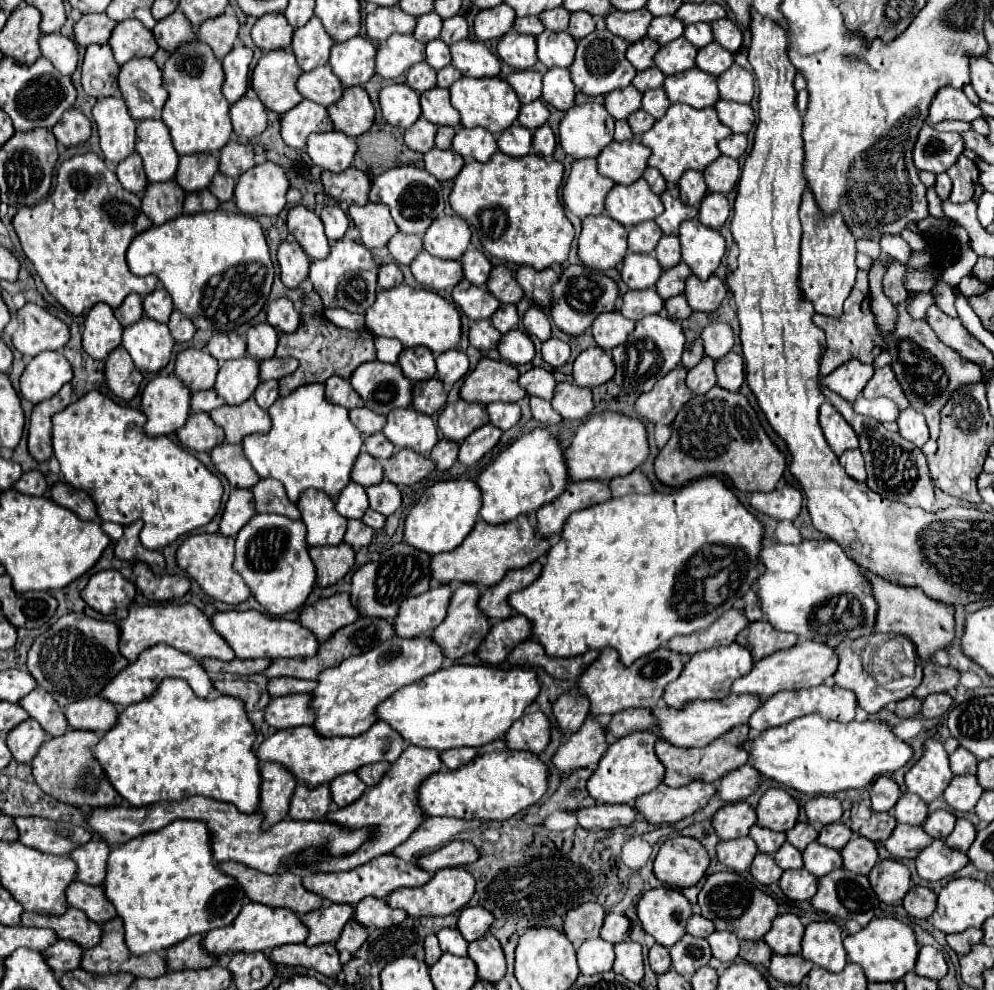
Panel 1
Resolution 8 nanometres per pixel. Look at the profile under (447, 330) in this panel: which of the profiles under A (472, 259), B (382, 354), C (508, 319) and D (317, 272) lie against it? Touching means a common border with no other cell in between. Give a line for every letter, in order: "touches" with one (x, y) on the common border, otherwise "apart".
A: apart
B: touches (390, 337)
C: apart
D: touches (373, 301)

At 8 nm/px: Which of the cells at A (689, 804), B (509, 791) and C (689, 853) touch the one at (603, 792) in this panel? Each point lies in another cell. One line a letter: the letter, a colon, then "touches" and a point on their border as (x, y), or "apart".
A: touches (647, 792)
B: apart
C: apart

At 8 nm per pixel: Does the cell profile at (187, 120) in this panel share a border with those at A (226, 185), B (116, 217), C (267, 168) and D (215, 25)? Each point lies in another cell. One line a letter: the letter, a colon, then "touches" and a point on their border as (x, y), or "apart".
A: apart
B: apart
C: apart
D: touches (210, 47)

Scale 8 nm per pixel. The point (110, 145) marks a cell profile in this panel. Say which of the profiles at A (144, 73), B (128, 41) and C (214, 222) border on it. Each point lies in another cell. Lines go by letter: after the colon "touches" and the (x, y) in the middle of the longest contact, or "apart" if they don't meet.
A: touches (127, 108)
B: apart
C: apart

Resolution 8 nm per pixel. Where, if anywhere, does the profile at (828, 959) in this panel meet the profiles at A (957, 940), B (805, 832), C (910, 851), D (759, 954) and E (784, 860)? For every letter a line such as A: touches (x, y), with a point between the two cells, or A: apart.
A: apart
B: apart
C: apart
D: apart
E: apart

